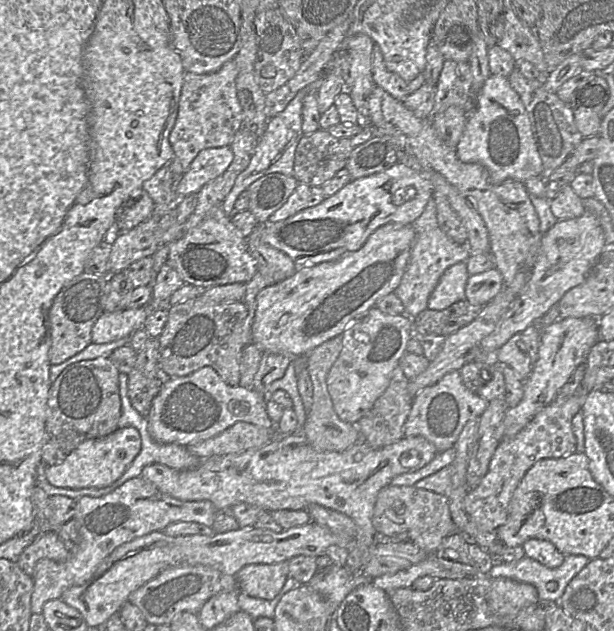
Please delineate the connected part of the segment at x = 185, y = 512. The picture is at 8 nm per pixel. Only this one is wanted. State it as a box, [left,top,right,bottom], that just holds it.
[31,477,216,614]

